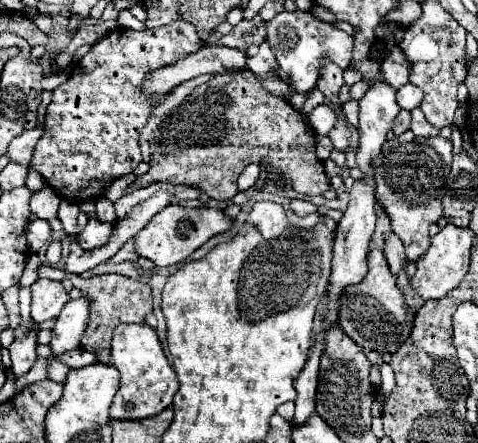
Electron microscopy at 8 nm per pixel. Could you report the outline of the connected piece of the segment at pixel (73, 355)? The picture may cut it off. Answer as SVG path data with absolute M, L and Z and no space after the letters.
M73 349L65 355L59 355L57 357L61 363L65 363L67 367L71 369L77 369L77 367L85 367L85 365L91 365L95 363L95 355L89 353L89 351L83 351L83 349Z

